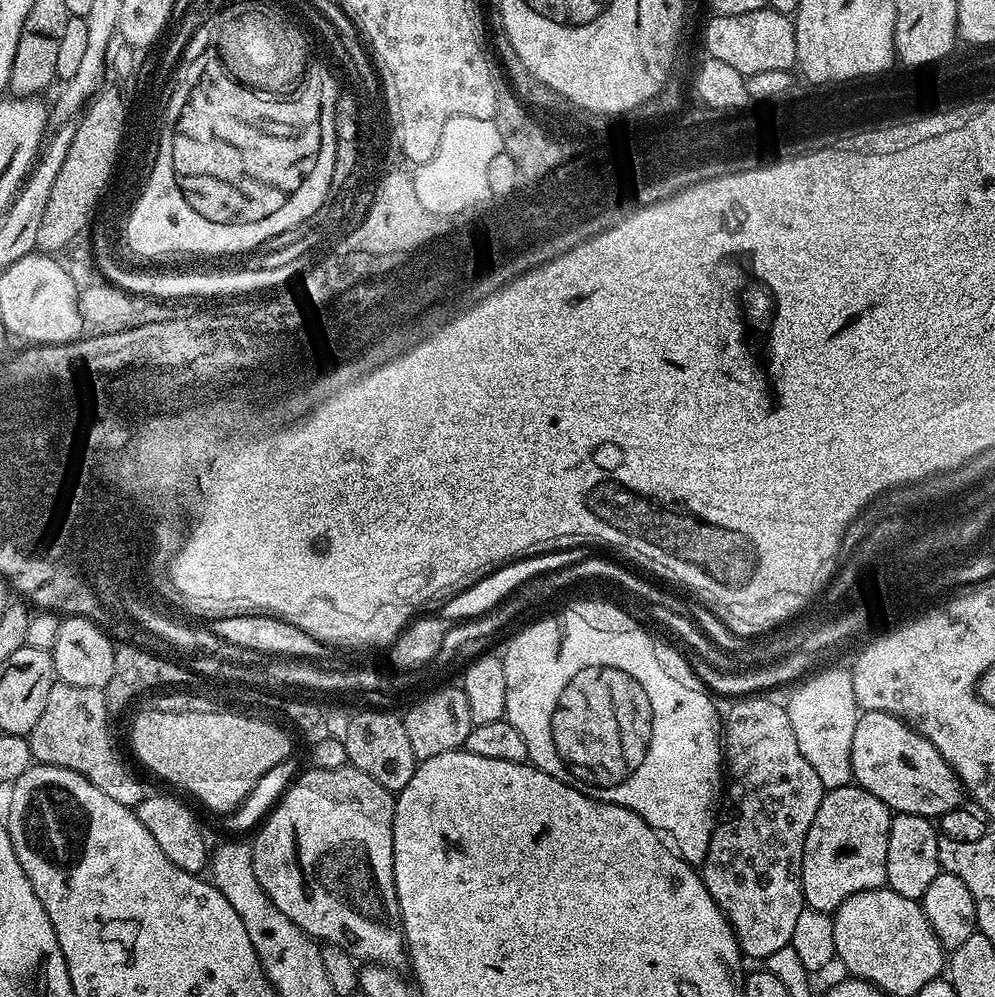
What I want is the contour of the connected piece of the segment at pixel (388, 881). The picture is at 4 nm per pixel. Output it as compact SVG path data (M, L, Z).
M315 766L309 767L309 772L301 771L292 780L291 784L283 792L283 796L277 800L275 807L268 812L266 819L259 825L255 833L256 841L251 841L252 865L254 866L254 878L266 890L270 902L290 918L307 936L325 945L337 944L342 950L346 950L357 961L369 964L384 964L387 968L403 969L406 964L406 945L404 943L404 923L400 917L398 906L398 894L394 882L394 814L396 813L396 801L393 793L387 790L370 774L362 774L362 770L351 766L335 768L334 770L322 770Z

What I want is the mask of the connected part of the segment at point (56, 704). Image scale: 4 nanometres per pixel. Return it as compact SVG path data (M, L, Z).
M53 683L50 695L46 697L42 718L38 718L34 730L27 737L32 759L37 764L62 766L66 770L74 770L82 774L82 778L94 782L94 786L98 786L102 794L114 798L114 802L122 802L122 806L135 809L137 804L144 801L146 789L136 781L135 774L124 765L124 760L112 741L108 719L110 713L101 689Z

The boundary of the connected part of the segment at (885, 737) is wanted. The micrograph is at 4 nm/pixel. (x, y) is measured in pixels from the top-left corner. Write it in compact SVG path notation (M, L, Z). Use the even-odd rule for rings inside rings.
M864 712L857 719L854 740L850 746L850 762L853 781L870 794L874 794L874 798L881 800L896 814L905 812L915 816L939 818L942 814L961 807L966 796L956 772L948 765L946 758L942 758L942 754L934 750L930 741L924 736L919 736L911 724L885 712Z

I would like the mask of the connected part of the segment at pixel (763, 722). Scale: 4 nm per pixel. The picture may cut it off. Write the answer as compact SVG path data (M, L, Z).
M753 694L733 699L729 703L732 705L729 706L728 713L726 711L723 713L722 760L726 765L726 807L723 809L722 819L717 823L714 834L710 838L708 853L702 865L702 875L706 890L710 890L710 898L714 898L714 902L720 907L722 914L730 922L741 953L749 961L752 959L760 960L760 962L767 961L768 956L774 954L775 951L789 947L791 934L794 932L794 926L797 925L798 916L806 908L804 892L800 888L802 886L802 858L804 857L804 847L806 846L806 834L814 822L814 814L818 814L818 806L822 802L826 791L822 786L822 778L818 778L814 766L810 766L810 762L806 762L806 758L802 758L802 750L798 750L798 738L794 738L794 726L790 726L790 714L787 707L781 701L779 704L778 701L767 700L767 698L769 697L764 694Z

